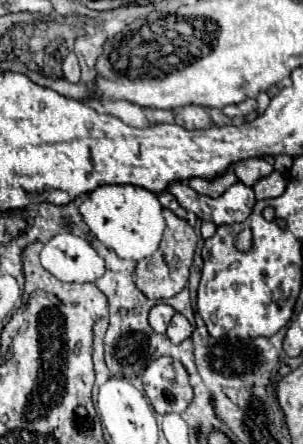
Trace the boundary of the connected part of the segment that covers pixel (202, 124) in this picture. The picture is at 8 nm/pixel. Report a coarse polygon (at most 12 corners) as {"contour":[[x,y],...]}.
{"contour":[[183,106],[175,124],[205,130],[213,122],[203,106]]}

